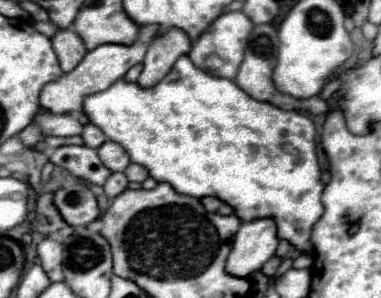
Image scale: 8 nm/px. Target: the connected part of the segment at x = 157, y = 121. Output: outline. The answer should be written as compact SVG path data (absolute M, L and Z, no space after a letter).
M188 56L178 58L174 68L154 88L140 88L124 80L84 100L84 112L102 132L140 132L140 140L124 138L130 160L144 166L156 182L168 182L178 194L204 198L214 196L234 208L242 222L274 218L278 238L290 242L300 254L312 254L312 228L322 218L320 196L326 188L316 156L316 128L300 112L286 112L250 98L232 80L212 76L196 68Z

